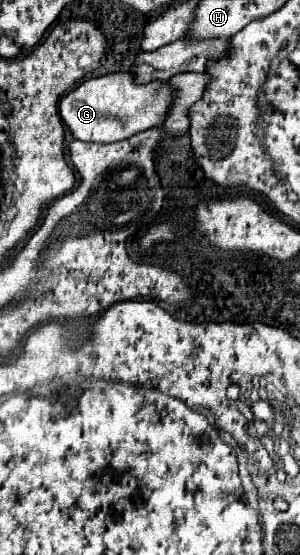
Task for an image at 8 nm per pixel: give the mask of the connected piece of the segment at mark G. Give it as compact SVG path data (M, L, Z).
M116 72L82 82L76 90L60 100L60 116L76 140L84 142L118 142L136 132L144 132L160 124L172 102L172 88L164 82L150 82L146 86L132 84L128 72Z

